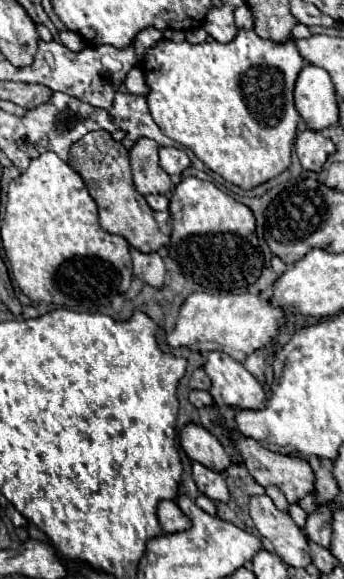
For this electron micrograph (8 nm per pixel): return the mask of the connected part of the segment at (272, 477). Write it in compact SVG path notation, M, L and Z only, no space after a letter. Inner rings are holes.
M243 435L235 437L233 441L235 441L237 449L243 453L245 461L247 461L247 469L249 469L249 473L255 477L255 481L259 485L263 485L263 487L269 487L269 485L279 487L285 493L289 503L299 503L305 495L313 493L315 475L313 475L313 469L311 469L311 465L307 461L303 461L299 457L283 457L279 453L271 453L269 449L263 449L257 441L251 441L251 439L243 437Z

